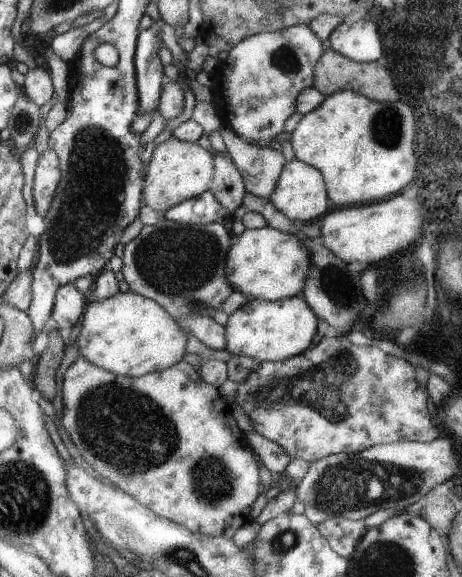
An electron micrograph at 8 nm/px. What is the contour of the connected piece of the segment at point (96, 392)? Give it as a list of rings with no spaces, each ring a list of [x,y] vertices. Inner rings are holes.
[[[80,356],[69,366],[64,374],[62,400],[64,408],[60,424],[70,434],[72,442],[80,451],[82,458],[98,474],[101,474],[106,480],[110,480],[118,489],[122,489],[126,494],[134,497],[140,504],[151,508],[156,515],[167,518],[179,525],[184,525],[193,533],[202,533],[213,537],[224,535],[231,539],[241,526],[246,524],[246,522],[250,522],[250,506],[252,506],[252,502],[258,496],[258,482],[260,482],[256,456],[254,456],[254,452],[245,438],[245,432],[237,423],[233,413],[234,408],[230,408],[230,403],[226,404],[224,398],[218,400],[216,387],[208,384],[193,366],[185,361],[180,361],[173,364],[170,368],[161,371],[154,371],[141,377],[129,377],[116,375],[108,369],[100,368]]]

